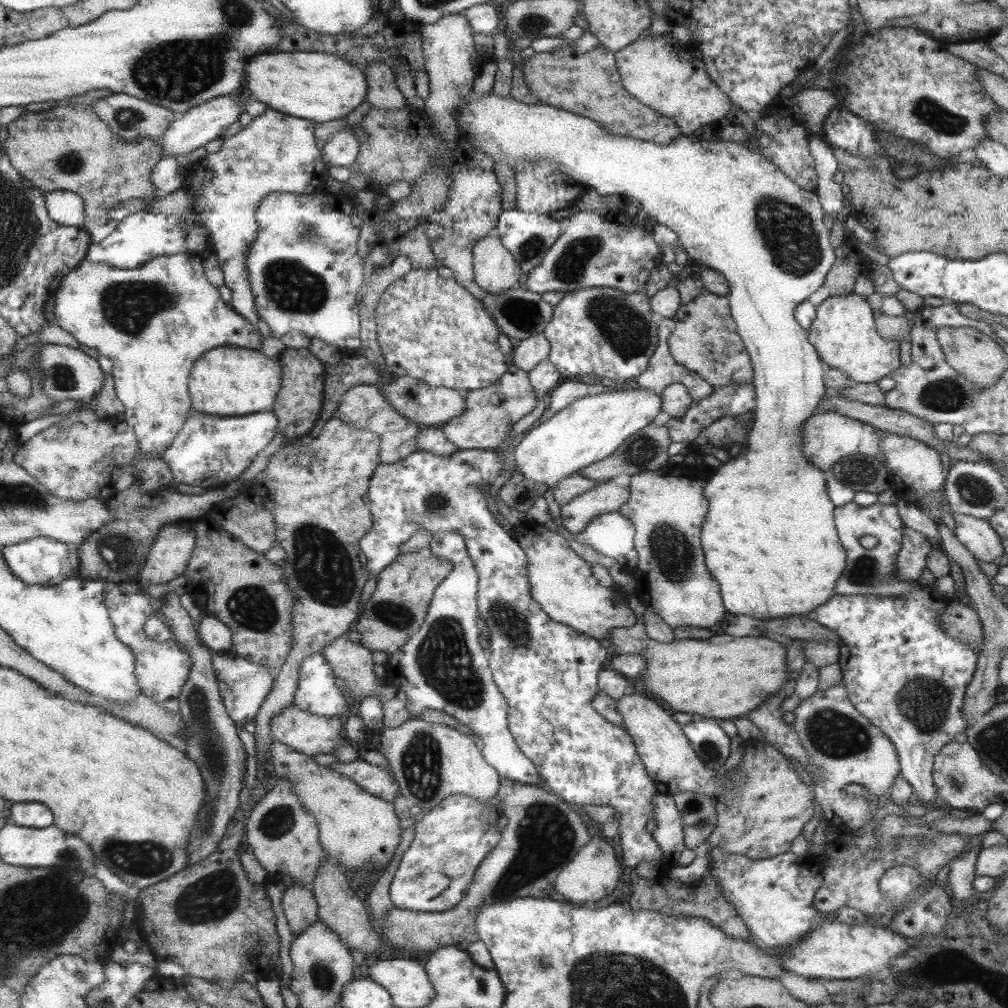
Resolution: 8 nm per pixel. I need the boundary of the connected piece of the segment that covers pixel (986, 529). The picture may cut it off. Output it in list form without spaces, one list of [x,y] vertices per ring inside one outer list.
[[[953,513],[955,535],[958,540],[982,562],[993,562],[1004,553],[1000,535],[987,519],[979,519],[972,515]]]

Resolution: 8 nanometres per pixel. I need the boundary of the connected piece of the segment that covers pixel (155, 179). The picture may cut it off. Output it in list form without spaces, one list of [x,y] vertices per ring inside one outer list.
[[[162,157],[152,170],[152,183],[157,197],[170,195],[181,189],[186,167],[180,166],[176,157]]]

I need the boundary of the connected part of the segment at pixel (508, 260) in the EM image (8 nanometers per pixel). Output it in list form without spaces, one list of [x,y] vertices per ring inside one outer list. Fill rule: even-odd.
[[[490,233],[474,248],[475,280],[486,293],[498,295],[518,287],[523,273],[498,234]]]

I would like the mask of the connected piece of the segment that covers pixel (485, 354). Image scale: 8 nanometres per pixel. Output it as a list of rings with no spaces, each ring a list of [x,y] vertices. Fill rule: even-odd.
[[[411,269],[396,279],[391,288],[380,297],[380,347],[388,371],[397,376],[418,378],[430,387],[456,389],[460,392],[476,391],[496,385],[510,369],[508,356],[501,351],[499,330],[495,318],[480,299],[455,281],[443,278],[437,269]]]

